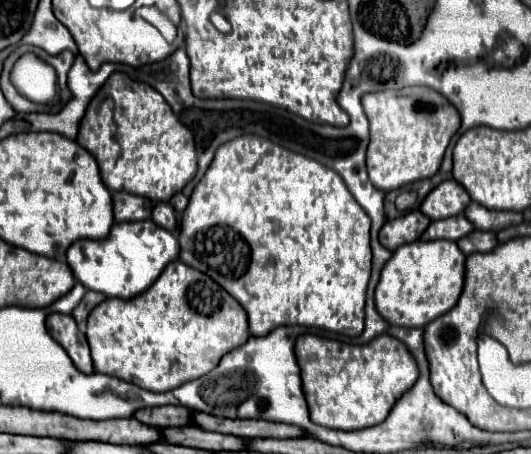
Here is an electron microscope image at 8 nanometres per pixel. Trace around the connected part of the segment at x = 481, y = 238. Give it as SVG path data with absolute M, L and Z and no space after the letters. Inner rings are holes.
M474 229L472 233L468 233L468 237L462 237L458 241L458 247L464 255L470 255L470 253L486 253L486 251L492 251L496 247L496 235L494 233L488 233L488 231L478 231Z

